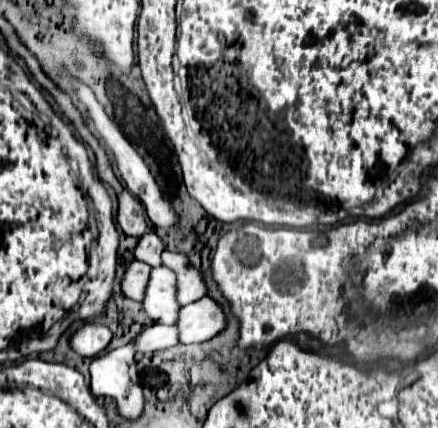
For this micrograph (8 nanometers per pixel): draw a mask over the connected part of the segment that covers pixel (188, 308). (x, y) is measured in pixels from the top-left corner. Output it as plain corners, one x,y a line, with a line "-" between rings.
203,297
179,309
177,329
179,343
203,343
225,329
225,315
213,299

